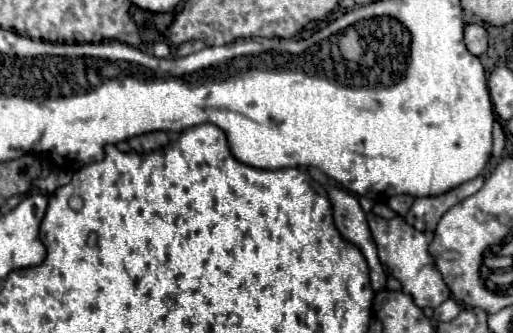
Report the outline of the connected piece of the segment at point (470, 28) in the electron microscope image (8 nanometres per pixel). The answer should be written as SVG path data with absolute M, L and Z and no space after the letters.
M468 24L464 28L464 38L466 38L466 48L470 48L470 52L474 56L482 56L486 52L486 30L478 24Z

